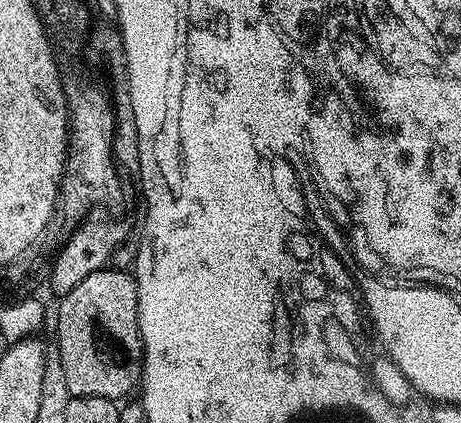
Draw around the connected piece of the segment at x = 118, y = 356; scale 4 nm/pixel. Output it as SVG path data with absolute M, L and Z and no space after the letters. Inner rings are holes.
M105 269L90 273L60 300L56 311L55 350L60 353L62 373L66 373L66 389L73 397L106 397L123 400L137 390L144 371L144 342L138 325L138 289L135 278L124 269Z

